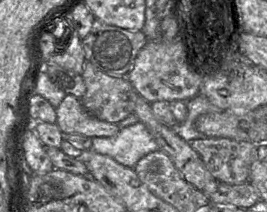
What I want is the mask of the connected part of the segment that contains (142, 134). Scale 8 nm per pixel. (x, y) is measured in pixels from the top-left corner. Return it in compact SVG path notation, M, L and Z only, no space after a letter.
M137 122L120 129L115 136L92 137L91 150L134 168L142 157L159 150L159 147L147 127Z

